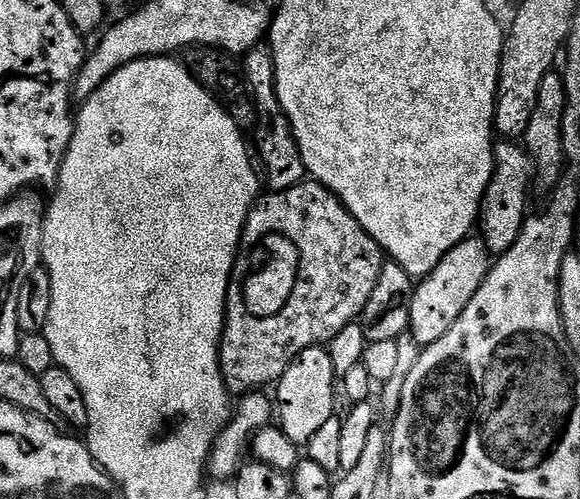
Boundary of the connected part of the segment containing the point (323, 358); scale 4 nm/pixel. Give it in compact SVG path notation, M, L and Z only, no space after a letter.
M325 346L309 347L276 384L276 423L288 437L288 441L307 445L323 428L324 423L335 418L334 391L336 395L336 376L332 357Z

